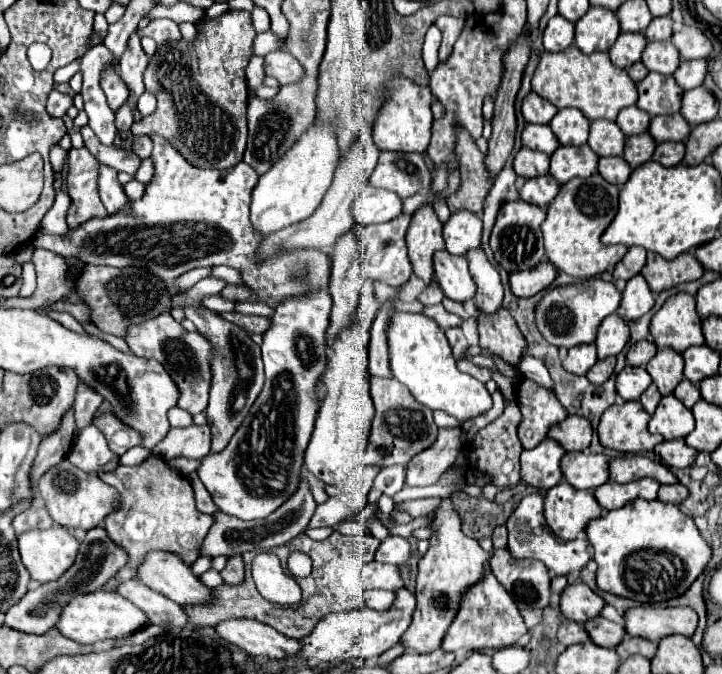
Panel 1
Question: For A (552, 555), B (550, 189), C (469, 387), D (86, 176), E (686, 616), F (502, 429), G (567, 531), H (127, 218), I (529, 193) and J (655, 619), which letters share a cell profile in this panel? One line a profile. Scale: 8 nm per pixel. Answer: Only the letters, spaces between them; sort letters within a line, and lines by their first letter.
A
B I
C
D
E J
F
G
H

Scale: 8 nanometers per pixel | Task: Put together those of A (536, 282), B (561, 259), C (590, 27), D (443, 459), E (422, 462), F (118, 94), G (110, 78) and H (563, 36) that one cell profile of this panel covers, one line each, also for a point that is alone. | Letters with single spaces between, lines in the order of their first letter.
A
B
C
D E
F G
H

